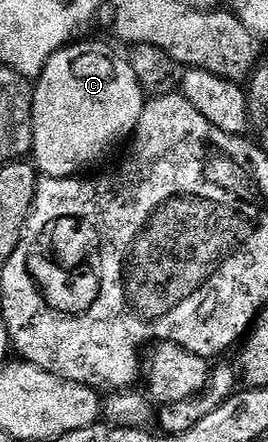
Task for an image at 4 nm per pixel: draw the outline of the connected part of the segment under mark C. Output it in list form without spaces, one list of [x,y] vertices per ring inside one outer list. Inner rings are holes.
[[[80,43],[58,50],[50,63],[46,63],[42,75],[34,85],[34,143],[31,156],[37,170],[46,177],[75,177],[83,174],[87,165],[106,156],[123,137],[128,139],[135,134],[145,104],[144,88],[121,54],[119,57],[116,53],[103,53],[100,49],[84,50]]]

